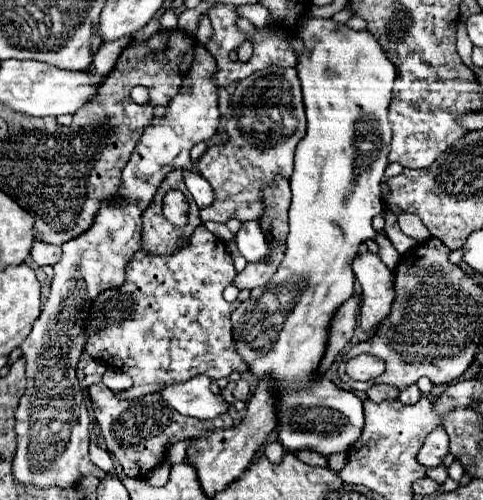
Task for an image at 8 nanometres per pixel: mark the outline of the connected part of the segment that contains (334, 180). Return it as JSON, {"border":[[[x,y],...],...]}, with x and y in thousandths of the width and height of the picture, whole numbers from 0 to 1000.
{"border":[[[640,36],[631,44],[631,52],[623,56],[623,72],[631,84],[631,104],[615,124],[619,136],[619,160],[623,160],[623,176],[627,176],[627,204],[631,204],[631,224],[636,224],[636,268],[631,276],[615,288],[615,304],[611,304],[611,340],[602,348],[602,384],[607,384],[607,404],[598,416],[598,472],[594,472],[594,500],[590,500],[590,516],[578,532],[578,540],[565,548],[565,556],[520,580],[520,592],[511,600],[503,600],[495,608],[495,616],[478,628],[478,644],[482,644],[482,684],[487,684],[487,700],[491,708],[507,720],[507,728],[516,732],[516,744],[532,756],[557,756],[569,780],[569,816],[573,816],[573,876],[586,888],[590,900],[598,904],[615,904],[615,900],[648,900],[673,916],[681,916],[685,908],[706,908],[714,900],[723,900],[723,892],[731,892],[747,864],[752,864],[752,804],[743,800],[739,788],[706,780],[702,772],[694,772],[694,764],[685,764],[681,756],[669,756],[660,748],[660,728],[665,716],[677,700],[677,676],[681,676],[681,648],[685,636],[694,632],[694,624],[702,620],[702,612],[731,592],[731,564],[735,564],[735,548],[727,540],[727,524],[743,504],[743,488],[756,484],[760,476],[776,472],[776,460],[768,452],[772,432],[789,428],[793,412],[789,412],[789,356],[793,344],[801,336],[801,308],[805,308],[805,284],[810,284],[810,252],[801,240],[801,212],[810,200],[810,180],[814,180],[814,160],[822,152],[818,132],[810,128],[810,120],[797,112],[797,104],[789,100],[785,84],[776,80],[772,68],[764,68],[760,60],[752,64],[735,64],[727,56],[718,56],[714,48],[698,48],[689,40],[669,40],[669,36]]]}

